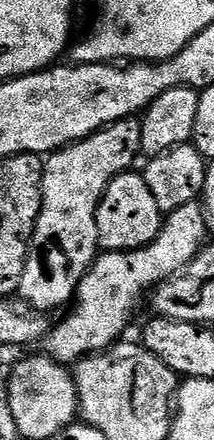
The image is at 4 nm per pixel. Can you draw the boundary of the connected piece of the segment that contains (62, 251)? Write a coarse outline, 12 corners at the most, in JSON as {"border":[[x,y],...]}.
{"border":[[136,117],[48,155],[20,301],[74,301],[105,189],[142,153]]}

